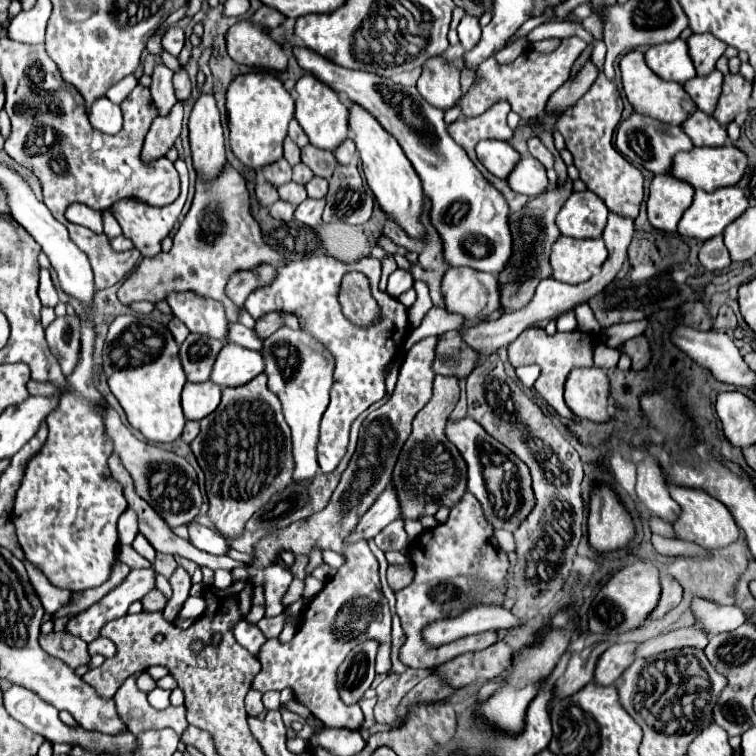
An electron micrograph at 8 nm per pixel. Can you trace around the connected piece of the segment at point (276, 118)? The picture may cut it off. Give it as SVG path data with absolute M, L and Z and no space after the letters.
M250 71L238 75L228 87L228 129L230 149L250 169L260 169L282 157L282 141L288 133L288 123L294 117L294 99L284 89L282 81L268 71Z

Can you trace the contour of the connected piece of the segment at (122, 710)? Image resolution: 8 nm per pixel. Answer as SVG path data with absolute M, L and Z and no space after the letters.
M136 673L128 681L124 681L114 695L118 713L134 735L140 733L140 689L136 687L138 675L142 675L142 673Z

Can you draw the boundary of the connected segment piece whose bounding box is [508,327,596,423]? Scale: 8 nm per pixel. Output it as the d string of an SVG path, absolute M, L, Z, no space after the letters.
M528 327L526 331L520 333L520 337L508 347L508 357L510 357L510 363L514 367L518 365L540 365L540 379L536 381L534 389L536 393L554 409L556 415L560 417L566 417L566 419L572 419L574 423L578 423L580 419L574 417L574 413L564 405L564 381L566 377L570 375L572 369L576 367L592 367L592 353L594 353L594 345L596 345L596 337L590 337L588 333L582 333L582 331L570 331L570 333L556 333L552 337L548 337L544 333L544 329L534 329L534 327Z

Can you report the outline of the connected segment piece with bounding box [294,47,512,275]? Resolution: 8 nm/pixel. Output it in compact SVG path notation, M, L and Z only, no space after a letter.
M296 47L294 55L296 55L298 65L302 69L310 71L312 75L316 75L322 83L326 83L334 91L344 93L348 101L364 107L400 143L404 155L410 159L412 167L416 169L416 173L422 179L424 195L432 201L432 223L438 229L438 233L442 235L446 261L450 265L454 265L454 267L464 265L464 267L488 271L488 273L494 273L494 275L504 271L504 267L508 265L508 259L512 255L512 233L510 233L510 227L508 227L508 215L510 215L508 203L500 195L500 191L496 191L482 177L482 173L468 159L466 151L448 135L446 123L444 123L444 111L432 107L430 103L426 103L422 99L422 95L416 91L416 87L402 87L402 85L396 85L394 81L390 81L386 77L378 77L374 73L344 69L340 65L330 63L328 59L322 59L320 55L316 55L314 51L304 49L304 47Z

